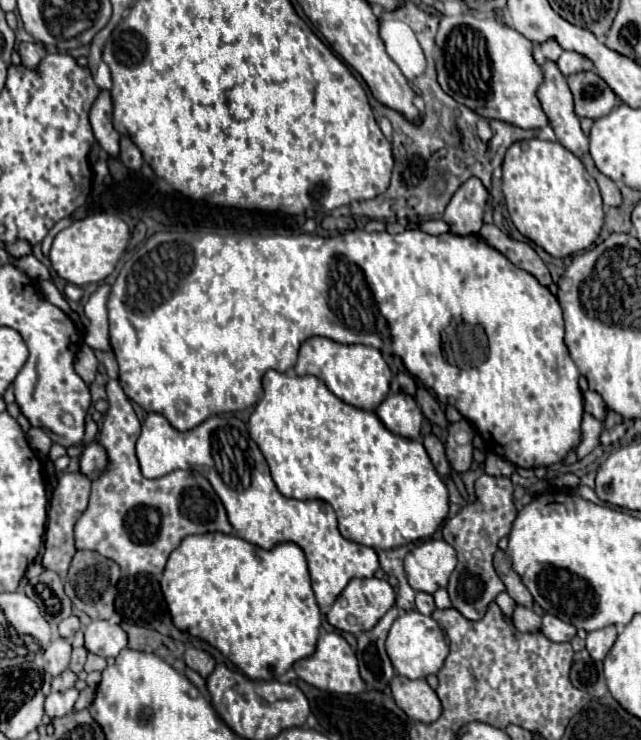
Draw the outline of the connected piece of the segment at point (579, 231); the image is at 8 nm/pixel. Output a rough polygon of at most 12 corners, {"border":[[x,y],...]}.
{"border":[[549,140],[503,160],[515,228],[553,258],[587,250],[605,212],[581,160]]}

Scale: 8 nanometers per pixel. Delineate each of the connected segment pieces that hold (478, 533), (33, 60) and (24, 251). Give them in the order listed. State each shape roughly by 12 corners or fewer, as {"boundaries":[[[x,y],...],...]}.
{"boundaries":[[[483,474],[477,500],[443,524],[459,560],[447,592],[469,620],[505,590],[497,542],[517,516],[509,478]],[[21,42],[21,60],[35,68],[47,52],[43,44]],[[17,240],[5,244],[11,258],[23,258],[31,254],[31,244]]]}

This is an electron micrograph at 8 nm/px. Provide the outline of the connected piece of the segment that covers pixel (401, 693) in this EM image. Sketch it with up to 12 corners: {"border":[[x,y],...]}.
{"border":[[391,680],[395,704],[411,720],[431,724],[441,702],[425,680]]}

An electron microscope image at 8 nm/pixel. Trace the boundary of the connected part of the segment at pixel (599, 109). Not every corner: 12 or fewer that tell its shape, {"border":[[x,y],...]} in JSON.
{"border":[[571,74],[575,114],[597,120],[617,104],[597,96],[597,74]]}

